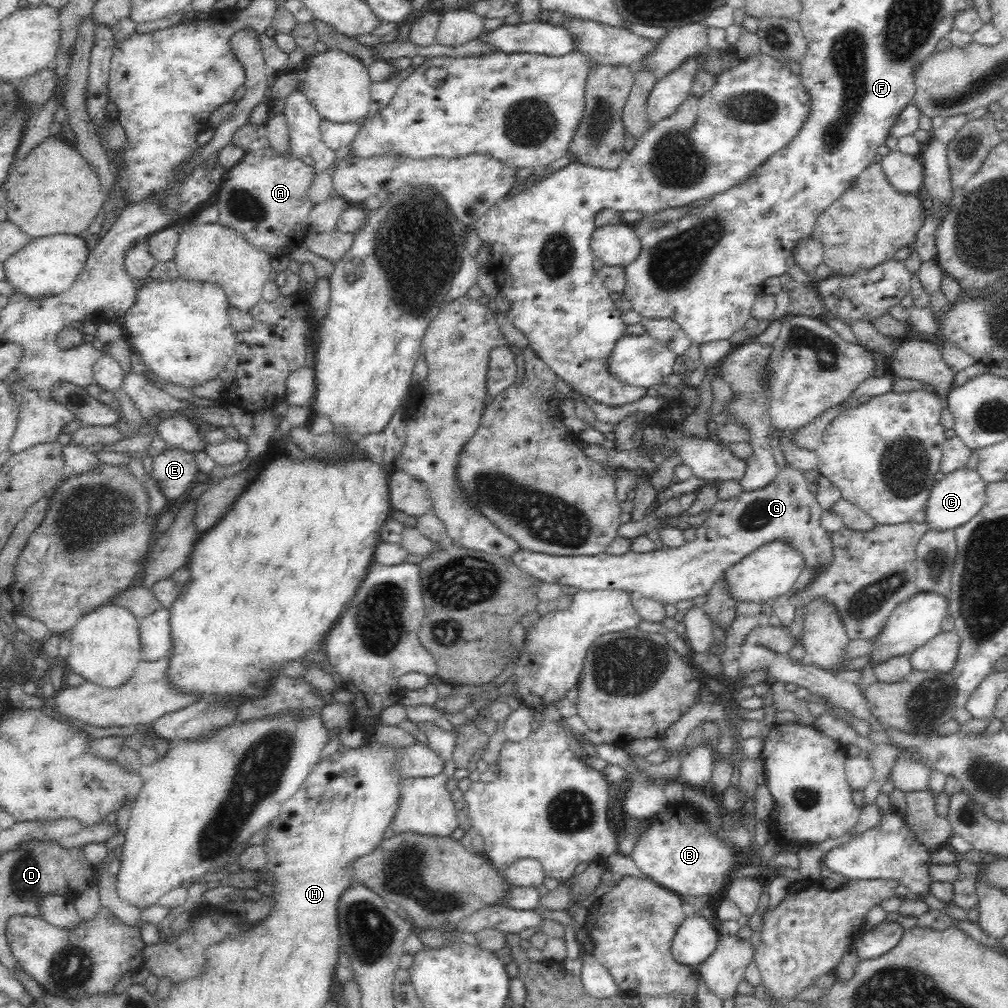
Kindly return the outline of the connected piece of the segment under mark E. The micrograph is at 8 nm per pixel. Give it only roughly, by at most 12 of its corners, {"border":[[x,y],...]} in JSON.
{"border":[[167,447],[149,475],[168,502],[191,490],[192,452]]}

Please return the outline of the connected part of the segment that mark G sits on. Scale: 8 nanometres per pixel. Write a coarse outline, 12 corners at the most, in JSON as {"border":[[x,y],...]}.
{"border":[[804,473],[718,500],[695,538],[652,552],[509,561],[548,584],[675,604],[767,542],[816,576],[831,533]]}

